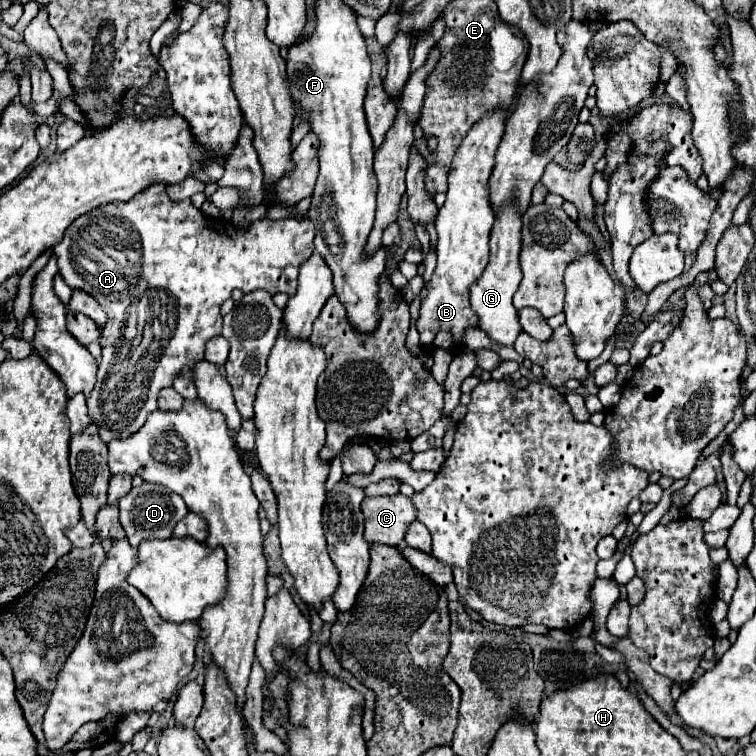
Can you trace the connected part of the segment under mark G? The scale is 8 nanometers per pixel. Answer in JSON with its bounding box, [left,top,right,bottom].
[469,204,523,346]

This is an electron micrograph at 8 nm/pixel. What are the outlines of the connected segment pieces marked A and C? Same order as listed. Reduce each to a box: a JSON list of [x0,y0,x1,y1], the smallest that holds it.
[[53,184,315,444],[361,494,417,544]]

